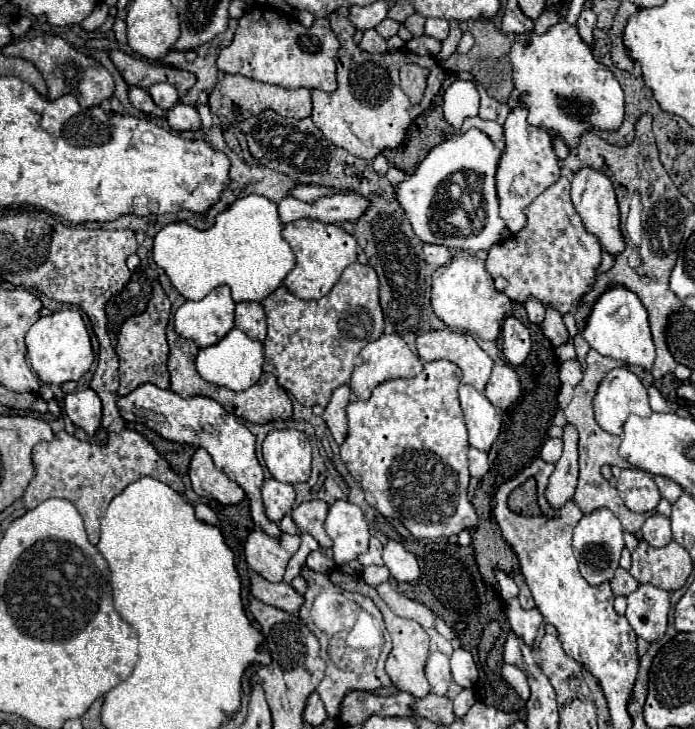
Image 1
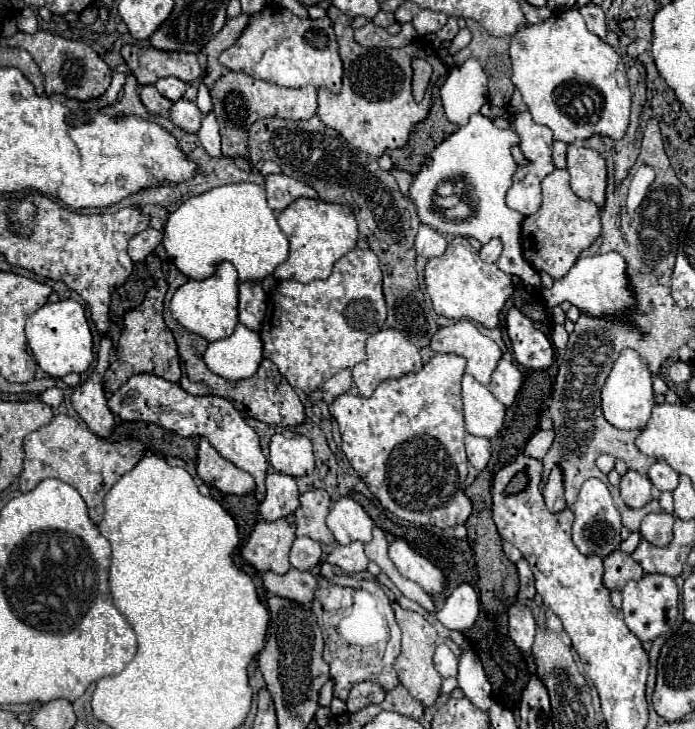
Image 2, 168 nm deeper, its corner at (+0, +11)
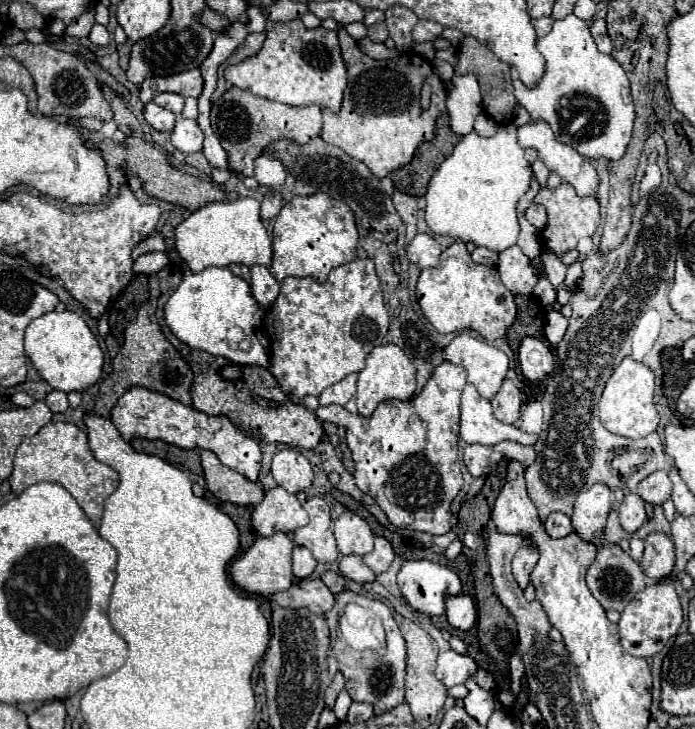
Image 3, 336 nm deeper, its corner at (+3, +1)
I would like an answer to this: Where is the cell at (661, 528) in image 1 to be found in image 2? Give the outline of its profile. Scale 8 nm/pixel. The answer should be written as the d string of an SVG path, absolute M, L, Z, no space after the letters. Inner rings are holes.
M663 512L663 514L647 514L643 518L643 524L641 524L639 532L649 544L663 548L673 538L673 522L675 522L675 518L671 514L667 514L667 512Z

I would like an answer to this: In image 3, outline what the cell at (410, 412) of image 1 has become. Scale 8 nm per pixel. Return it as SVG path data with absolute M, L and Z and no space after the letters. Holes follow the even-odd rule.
M442 362L428 378L422 392L410 400L384 400L376 406L372 416L350 414L344 406L320 406L316 416L324 422L334 422L346 430L346 444L354 460L356 486L370 494L384 510L394 526L408 526L412 530L440 536L452 530L450 504L462 488L462 472L458 458L458 420L460 394L466 384L466 370L452 362Z

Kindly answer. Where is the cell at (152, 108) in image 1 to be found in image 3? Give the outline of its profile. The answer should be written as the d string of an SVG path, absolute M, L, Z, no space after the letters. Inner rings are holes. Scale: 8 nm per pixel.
M148 102L144 106L144 120L154 128L154 130L162 130L162 132L172 132L176 116L172 112L168 112L166 108L158 106L156 102Z

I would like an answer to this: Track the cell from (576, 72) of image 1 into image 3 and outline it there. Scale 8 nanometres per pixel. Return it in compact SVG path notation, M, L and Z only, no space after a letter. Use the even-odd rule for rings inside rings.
M568 14L556 20L546 36L536 40L536 48L546 58L544 76L536 86L524 86L514 66L510 68L514 96L518 104L528 110L532 122L548 122L556 140L572 146L584 158L622 158L634 124L630 86L622 66L596 48L588 32L588 22Z

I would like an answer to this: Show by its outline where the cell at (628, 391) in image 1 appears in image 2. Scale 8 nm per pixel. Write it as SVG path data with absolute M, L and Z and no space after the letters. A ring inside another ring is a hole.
M627 348L615 360L609 372L609 378L601 390L601 409L605 414L605 420L621 430L645 428L647 422L651 420L653 406L655 406L655 396L653 396L653 386L651 386L651 372L641 362L639 354Z

